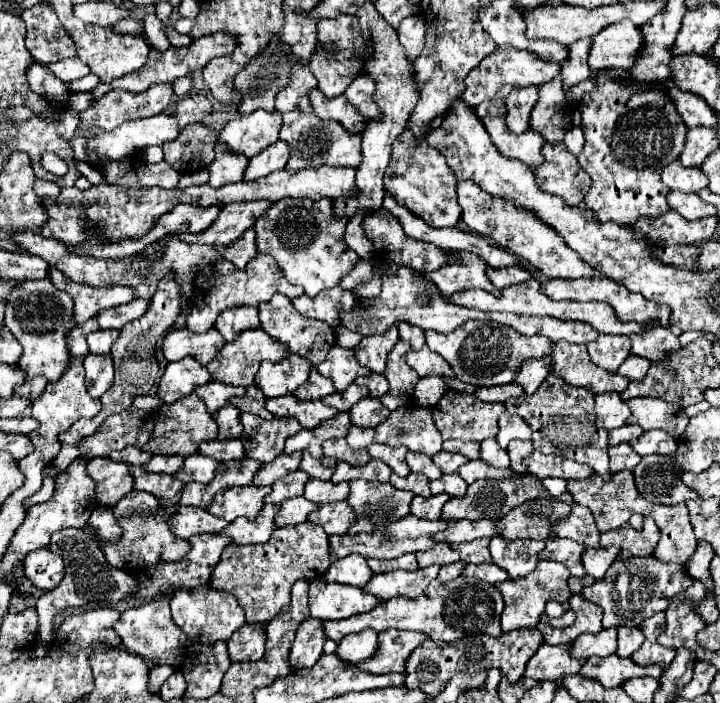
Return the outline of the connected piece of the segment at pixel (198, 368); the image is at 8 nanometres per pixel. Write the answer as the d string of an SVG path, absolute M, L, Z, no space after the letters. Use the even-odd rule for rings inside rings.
M186 356L186 358L182 358L178 362L170 362L166 366L166 372L158 384L158 396L166 404L170 404L170 402L176 402L176 400L192 394L196 386L202 386L210 380L212 380L212 376L210 376L208 368L202 366L196 358Z

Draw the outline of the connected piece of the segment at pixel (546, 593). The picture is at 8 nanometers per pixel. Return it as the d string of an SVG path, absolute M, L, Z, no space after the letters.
M540 560L536 570L530 572L528 576L516 578L516 580L508 578L504 582L494 584L500 590L500 594L504 596L504 602L506 602L506 608L504 608L504 614L502 614L502 630L510 632L510 630L516 630L516 628L536 626L540 622L540 616L544 612L546 602L552 602L552 600L560 602L560 604L568 602L568 598L572 596L570 590L568 590L568 578L570 578L570 572L560 562Z

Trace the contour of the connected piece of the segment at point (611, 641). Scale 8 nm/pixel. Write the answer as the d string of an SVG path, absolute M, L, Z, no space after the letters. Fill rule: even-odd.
M604 628L598 634L582 634L572 644L572 654L576 658L590 656L610 656L616 652L616 628Z

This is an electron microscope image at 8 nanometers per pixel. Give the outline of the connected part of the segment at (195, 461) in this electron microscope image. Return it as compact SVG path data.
M194 452L184 458L184 466L174 474L174 478L182 480L184 484L188 482L210 482L214 478L218 462L210 456L202 456L200 452Z

